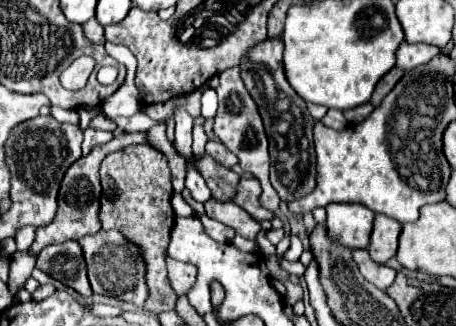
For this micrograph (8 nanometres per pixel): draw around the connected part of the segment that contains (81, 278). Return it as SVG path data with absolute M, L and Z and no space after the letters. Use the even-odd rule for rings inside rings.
M75 240L45 246L37 256L37 268L85 298L93 294L87 280L83 252Z

